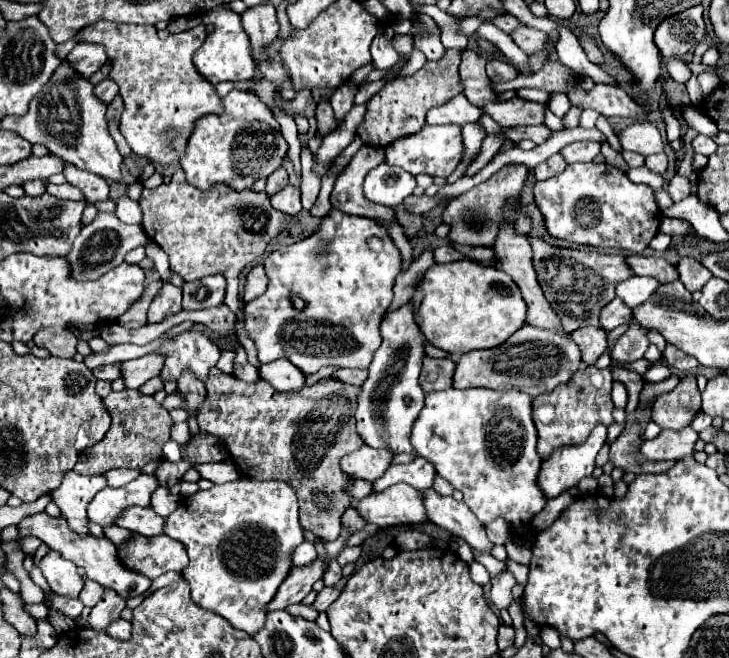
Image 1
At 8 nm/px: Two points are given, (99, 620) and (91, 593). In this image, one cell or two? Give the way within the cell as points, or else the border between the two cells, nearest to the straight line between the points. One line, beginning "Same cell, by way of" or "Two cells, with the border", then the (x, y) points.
Two cells, with the border (92, 608), (98, 604), (98, 601), (101, 601), (105, 588)

